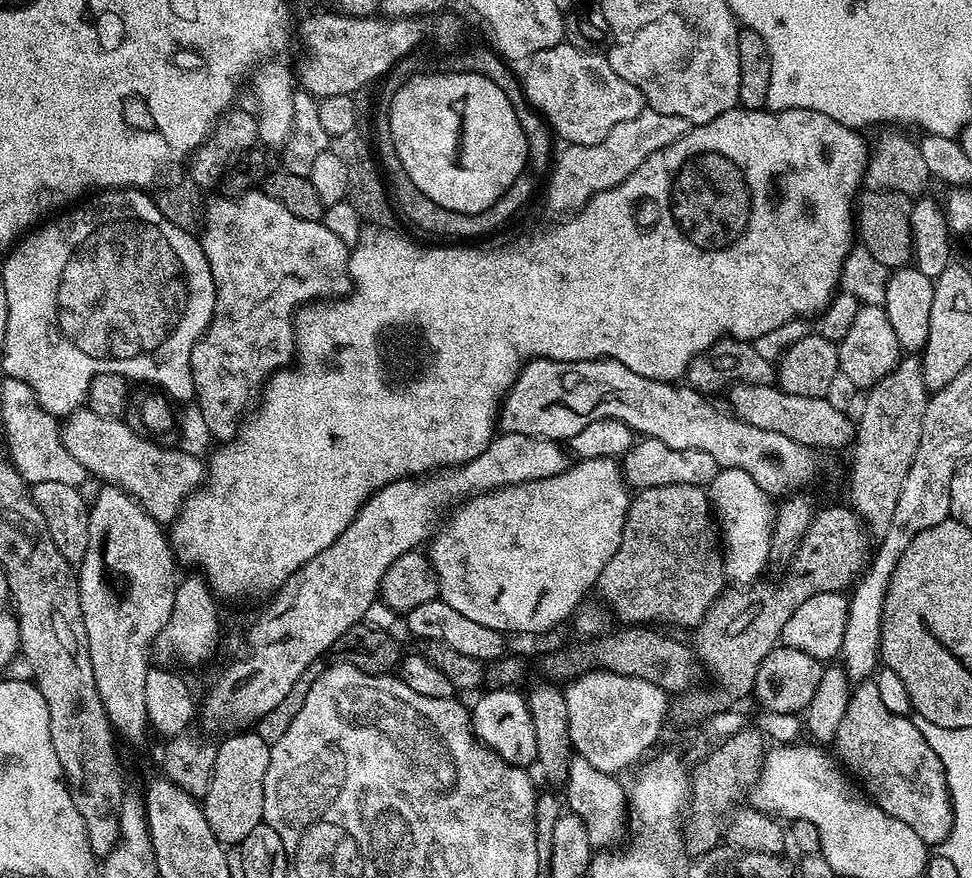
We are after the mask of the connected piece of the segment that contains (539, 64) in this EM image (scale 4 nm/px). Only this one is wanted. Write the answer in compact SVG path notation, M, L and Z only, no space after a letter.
M561 42L546 50L535 52L523 65L524 96L534 109L539 110L548 127L568 144L602 142L618 122L630 122L646 110L644 95L630 82L618 78L606 62L602 63L591 51Z

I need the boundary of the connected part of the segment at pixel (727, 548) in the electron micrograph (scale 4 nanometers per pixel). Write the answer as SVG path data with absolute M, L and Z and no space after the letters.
M720 468L706 485L710 511L722 541L724 575L733 585L747 586L757 579L764 567L769 567L770 542L774 504L768 493L746 474L746 470Z

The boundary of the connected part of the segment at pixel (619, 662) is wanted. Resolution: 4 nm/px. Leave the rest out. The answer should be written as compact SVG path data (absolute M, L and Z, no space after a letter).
M620 626L616 633L596 644L597 667L620 676L642 678L669 694L682 694L696 683L700 664L695 651L687 644L666 636L652 626Z

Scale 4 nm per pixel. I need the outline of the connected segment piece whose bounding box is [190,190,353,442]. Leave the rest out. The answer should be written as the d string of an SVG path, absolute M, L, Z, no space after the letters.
M249 190L235 198L219 195L209 204L207 201L202 212L202 243L214 278L216 305L212 321L190 354L190 366L196 387L194 403L200 407L202 418L206 418L213 438L227 442L235 436L240 421L245 419L250 405L263 389L264 381L293 363L297 311L313 302L347 297L353 281L348 273L350 248L323 222L297 218L282 202L274 202L263 190Z

